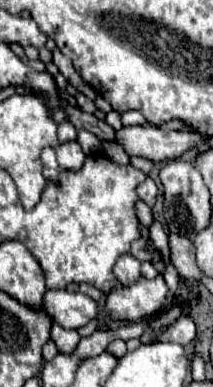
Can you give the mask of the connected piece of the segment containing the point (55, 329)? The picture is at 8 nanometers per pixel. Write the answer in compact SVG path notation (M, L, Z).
M54 323L52 325L52 341L56 343L60 353L70 355L70 353L74 353L74 349L80 341L80 335L78 335L78 331L66 331L66 329L62 329L60 325Z

